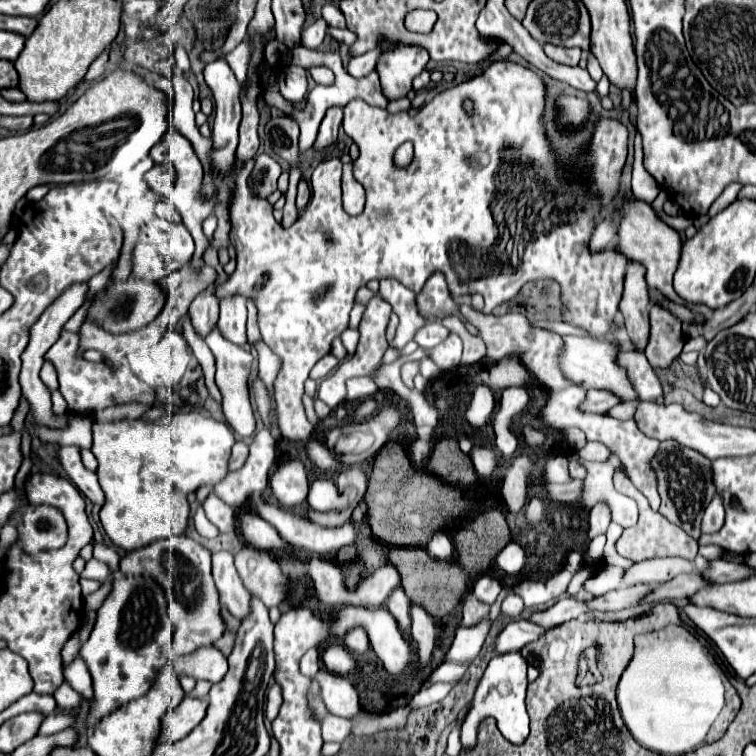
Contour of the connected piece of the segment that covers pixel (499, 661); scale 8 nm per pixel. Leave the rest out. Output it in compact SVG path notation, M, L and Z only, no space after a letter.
M518 651L506 653L506 655L494 655L474 691L474 699L472 699L470 709L460 727L462 749L470 749L478 743L478 727L486 717L496 717L500 733L504 733L508 741L520 745L528 737L528 713L526 713L526 705L524 705L526 685L528 685L526 661L522 661L522 655Z

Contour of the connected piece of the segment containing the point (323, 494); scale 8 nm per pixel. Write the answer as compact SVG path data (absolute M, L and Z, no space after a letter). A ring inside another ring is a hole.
M316 479L310 485L308 493L308 505L314 511L332 511L332 509L342 509L340 493L336 489L336 483L332 479Z

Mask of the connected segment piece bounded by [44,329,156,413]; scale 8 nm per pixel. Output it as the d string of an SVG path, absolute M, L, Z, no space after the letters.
M64 329L60 333L60 339L44 355L46 361L50 361L54 365L54 369L56 369L56 373L58 373L60 393L66 399L70 413L82 413L84 409L106 409L110 405L120 405L120 403L128 403L128 401L154 403L156 391L146 387L146 383L142 383L134 375L122 379L120 371L114 371L110 365L106 365L106 363L90 363L84 357L80 357L79 337L78 333L72 333L72 331Z

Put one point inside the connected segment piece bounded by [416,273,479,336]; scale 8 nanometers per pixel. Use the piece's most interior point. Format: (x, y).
(434, 300)

